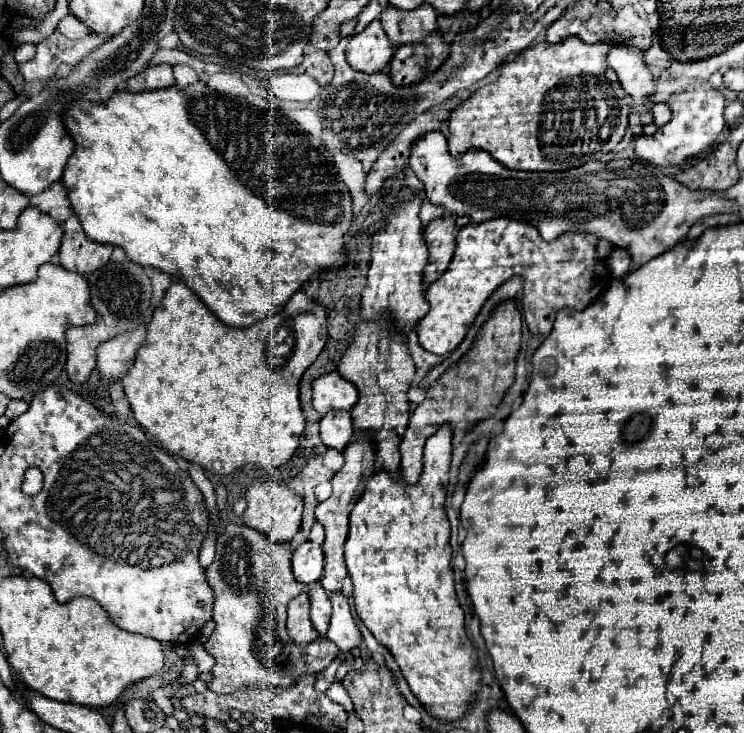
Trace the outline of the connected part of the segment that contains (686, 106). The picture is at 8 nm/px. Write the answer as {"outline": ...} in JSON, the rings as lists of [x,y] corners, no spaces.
{"outline":[[[692,81],[686,91],[674,93],[666,105],[672,111],[672,119],[658,127],[654,135],[638,135],[634,139],[634,155],[640,161],[646,161],[656,167],[666,167],[666,165],[686,165],[692,157],[698,153],[710,149],[726,129],[724,121],[724,107],[726,99],[718,89],[712,89],[708,81]]]}

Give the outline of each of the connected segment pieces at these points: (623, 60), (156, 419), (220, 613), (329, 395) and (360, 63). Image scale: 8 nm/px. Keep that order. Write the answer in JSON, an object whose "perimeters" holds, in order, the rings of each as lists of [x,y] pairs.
{"perimeters":[[[[616,45],[608,53],[608,65],[618,73],[622,89],[634,99],[634,107],[640,113],[640,123],[650,123],[652,115],[644,107],[648,95],[654,93],[652,73],[642,61],[642,53],[630,45]]],[[[174,281],[166,293],[164,293],[164,299],[160,301],[160,305],[156,307],[154,315],[152,315],[152,321],[148,323],[148,335],[144,339],[144,343],[140,345],[138,353],[136,353],[136,359],[134,359],[134,365],[124,373],[122,377],[122,387],[124,387],[124,393],[130,401],[130,409],[134,413],[134,419],[144,427],[148,429],[162,445],[164,449],[168,449],[172,455],[176,457],[182,457],[186,461],[194,461],[198,465],[202,465],[206,471],[210,473],[220,473],[220,475],[228,475],[230,471],[246,465],[246,463],[256,463],[264,469],[276,469],[280,465],[284,465],[292,453],[298,449],[300,445],[300,435],[305,429],[306,419],[303,415],[302,409],[300,409],[299,400],[299,383],[302,373],[316,361],[318,353],[324,349],[326,345],[326,309],[324,305],[316,303],[314,299],[310,299],[304,289],[298,289],[290,301],[284,305],[284,309],[276,311],[274,315],[268,315],[266,319],[260,319],[258,323],[250,325],[250,327],[230,327],[230,325],[224,325],[204,303],[202,299],[192,293],[186,283],[182,281]]],[[[226,523],[224,531],[218,535],[216,541],[216,559],[206,569],[206,579],[210,587],[214,589],[214,623],[216,629],[210,635],[210,639],[204,643],[204,649],[216,659],[216,665],[212,669],[212,683],[208,685],[212,691],[218,693],[230,693],[242,685],[254,685],[254,687],[280,687],[294,683],[294,679],[306,671],[320,673],[330,665],[330,661],[338,655],[338,647],[330,641],[316,639],[306,649],[296,649],[294,643],[290,643],[290,637],[286,633],[286,605],[290,599],[298,597],[302,591],[306,591],[304,585],[300,585],[290,567],[292,559],[292,545],[280,543],[274,545],[262,531],[256,531],[244,523]]],[[[338,371],[320,375],[312,381],[312,405],[320,415],[332,409],[352,409],[356,401],[358,389],[342,379]]],[[[372,21],[362,33],[352,35],[346,47],[348,63],[358,71],[382,71],[394,55],[394,47],[382,31],[380,21]]]]}

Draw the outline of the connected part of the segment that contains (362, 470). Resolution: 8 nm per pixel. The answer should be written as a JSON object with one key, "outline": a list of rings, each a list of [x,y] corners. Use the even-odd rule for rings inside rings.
{"outline":[[[364,431],[358,435],[356,441],[348,443],[344,447],[344,467],[332,477],[332,495],[316,505],[316,519],[324,525],[326,531],[326,541],[322,545],[324,555],[326,555],[326,567],[324,567],[324,575],[320,579],[322,587],[326,591],[340,591],[342,589],[342,579],[346,577],[346,563],[344,563],[344,541],[346,541],[346,531],[348,531],[348,515],[354,507],[354,499],[358,499],[358,491],[362,491],[362,483],[366,481],[366,477],[370,477],[374,473],[374,463],[376,463],[376,443],[372,439],[370,431]]]}

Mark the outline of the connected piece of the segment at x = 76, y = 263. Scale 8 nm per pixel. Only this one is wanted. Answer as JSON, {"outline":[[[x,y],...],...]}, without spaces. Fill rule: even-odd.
{"outline":[[[70,217],[64,223],[64,237],[58,251],[60,265],[64,269],[80,275],[90,275],[102,265],[106,265],[110,255],[112,255],[112,247],[90,241],[84,235],[84,229],[76,217]]]}

